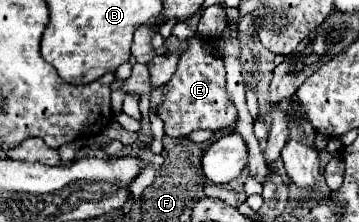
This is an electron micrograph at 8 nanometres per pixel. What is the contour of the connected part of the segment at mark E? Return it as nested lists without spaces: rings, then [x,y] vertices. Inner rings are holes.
[[[174,34],[164,40],[166,54],[178,54],[178,68],[168,84],[160,86],[164,100],[160,102],[156,114],[164,122],[164,132],[172,138],[188,136],[196,130],[222,130],[236,122],[236,108],[226,94],[226,72],[220,56],[210,54],[206,48],[212,44],[210,38],[192,36],[186,42],[180,42]],[[186,46],[182,52],[180,48]]]

